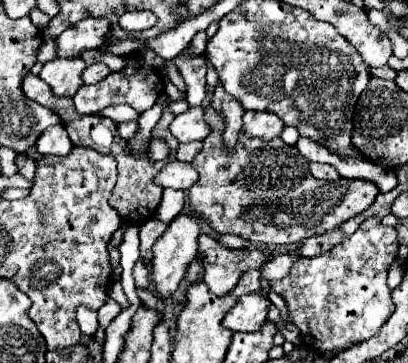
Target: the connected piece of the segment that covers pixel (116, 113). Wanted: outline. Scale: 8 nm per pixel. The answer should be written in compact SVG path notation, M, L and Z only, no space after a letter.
M117 104L117 106L107 106L101 111L97 112L97 114L107 117L113 118L115 122L125 122L125 120L137 120L139 118L139 114L131 108L131 106L125 106L125 104Z

